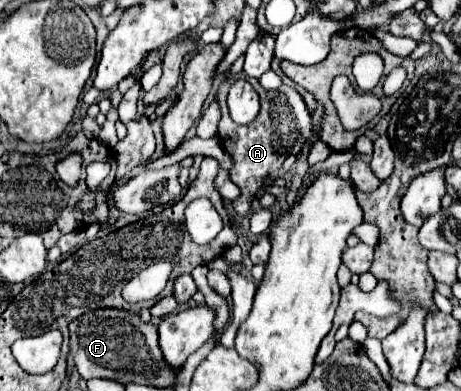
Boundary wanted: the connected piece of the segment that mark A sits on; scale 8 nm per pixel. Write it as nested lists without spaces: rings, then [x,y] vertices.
[[[239,72],[227,80],[221,82],[219,90],[217,90],[217,102],[221,111],[221,120],[219,120],[219,137],[223,148],[233,156],[235,164],[231,170],[231,180],[241,188],[241,196],[233,202],[235,210],[239,214],[245,214],[249,210],[249,202],[253,200],[257,188],[263,186],[263,182],[267,180],[267,176],[281,172],[283,160],[291,154],[299,154],[305,140],[309,138],[311,132],[311,122],[309,122],[309,112],[305,108],[305,102],[301,100],[299,92],[295,88],[289,86],[281,86],[279,90],[263,90],[257,78],[247,78],[247,82],[255,88],[255,92],[261,98],[261,112],[259,116],[247,124],[247,126],[239,126],[231,120],[227,107],[227,95],[229,86],[239,80],[239,78],[247,78],[245,72]]]

